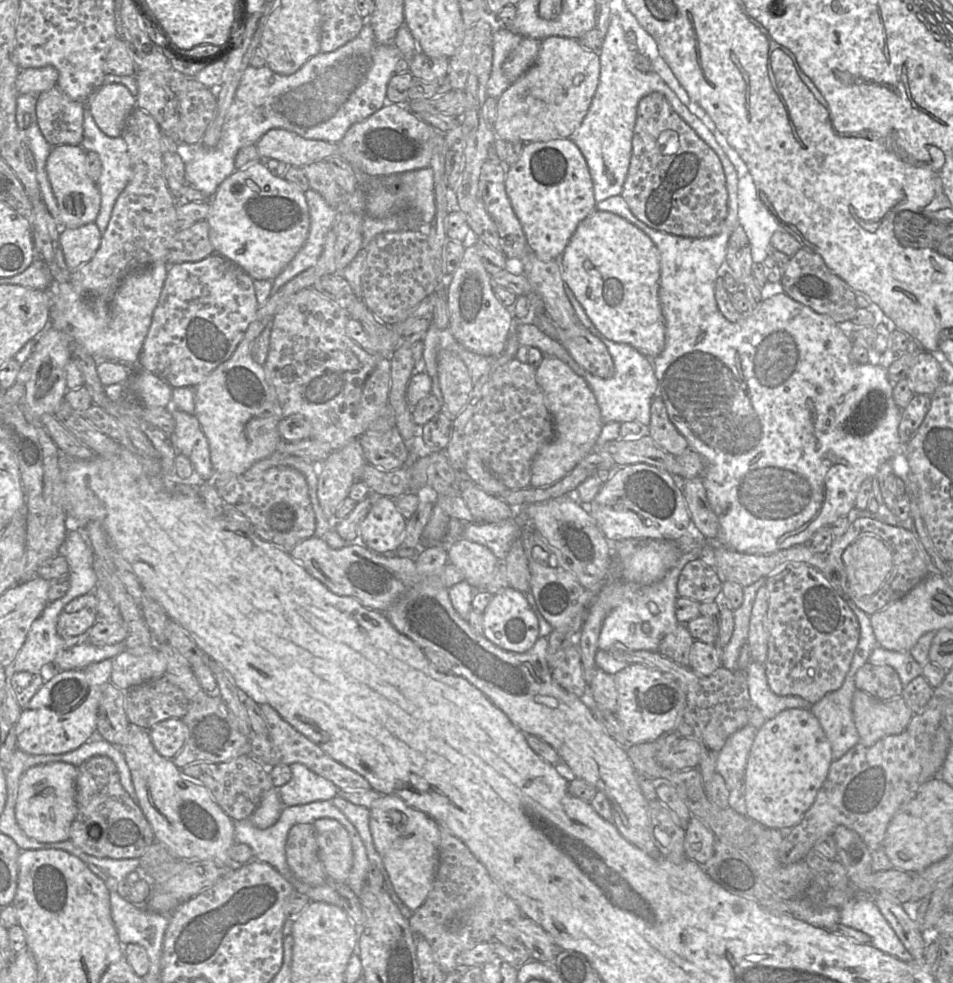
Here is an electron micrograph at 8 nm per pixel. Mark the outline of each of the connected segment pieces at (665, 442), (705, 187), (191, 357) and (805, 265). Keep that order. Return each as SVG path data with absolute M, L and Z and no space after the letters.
M657 395L651 403L649 436L654 442L671 455L677 457L689 449L686 438L670 421L661 396Z
M659 92L644 96L638 103L631 161L621 195L639 220L653 229L677 236L689 238L714 236L722 230L727 217L728 191L719 157Z
M214 253L197 262L170 265L139 355L138 366L155 374L172 388L196 387L220 364L231 358L256 318L258 308L254 280L220 254Z
M802 247L790 257L780 282L785 294L816 313L831 317L837 324L851 323L858 308L856 291L836 275L819 254L807 247Z

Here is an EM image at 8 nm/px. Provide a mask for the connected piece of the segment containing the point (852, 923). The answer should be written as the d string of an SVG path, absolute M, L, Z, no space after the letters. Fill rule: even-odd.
M859 894L840 907L839 913L839 923L867 934L875 948L903 962L913 960L872 898Z

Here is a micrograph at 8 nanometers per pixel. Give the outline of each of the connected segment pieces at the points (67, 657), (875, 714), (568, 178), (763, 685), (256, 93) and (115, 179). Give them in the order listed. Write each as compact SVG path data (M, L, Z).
M87 641L68 649L61 650L51 666L44 666L40 672L44 682L57 672L84 669L93 663L114 659L125 651L124 642L108 646L95 646Z
M859 689L853 694L852 713L859 741L865 746L902 733L914 715L901 696L880 700Z
M571 138L525 143L519 160L507 170L505 187L529 249L543 261L559 259L580 222L597 208L587 162Z
M751 661L746 669L746 678L751 702L768 720L785 709L809 708L811 704L799 696L779 696L768 686L765 666Z
M365 21L353 40L335 51L319 52L294 74L281 75L271 70L267 64L259 68L249 66L228 110L218 144L213 148L205 147L202 142L190 144L192 159L185 167L187 184L204 192L208 197L213 197L221 183L236 170L234 161L238 151L244 146L256 144L273 128L286 129L306 139L339 143L352 125L364 121L386 105L387 85L396 73L395 67L401 58L404 57L394 44L382 45L376 42L371 24Z
M85 107L83 139L81 141L81 146L86 152L96 152L99 155L102 163L101 175L98 180L101 206L95 223L98 226L100 233L103 235L111 218L115 202L131 178L131 163L128 155L127 144L122 136L109 137L104 134L97 126L90 109Z

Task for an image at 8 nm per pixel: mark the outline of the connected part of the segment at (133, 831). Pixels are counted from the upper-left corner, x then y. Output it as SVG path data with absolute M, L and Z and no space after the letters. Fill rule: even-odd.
M94 756L77 769L77 814L70 828L71 842L96 858L140 859L156 842L155 835L141 808L122 787L115 763L108 757Z

